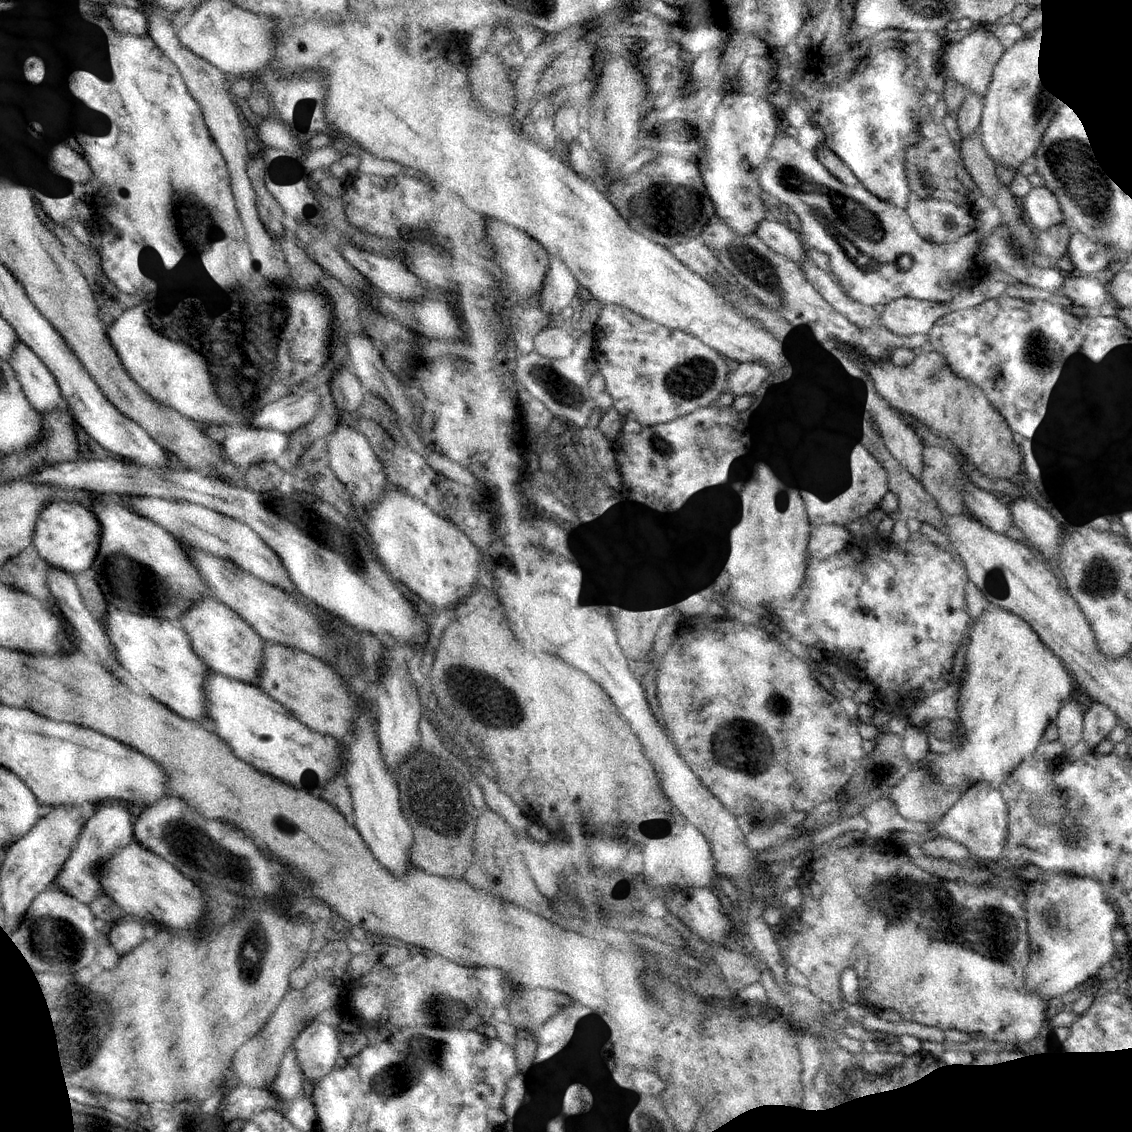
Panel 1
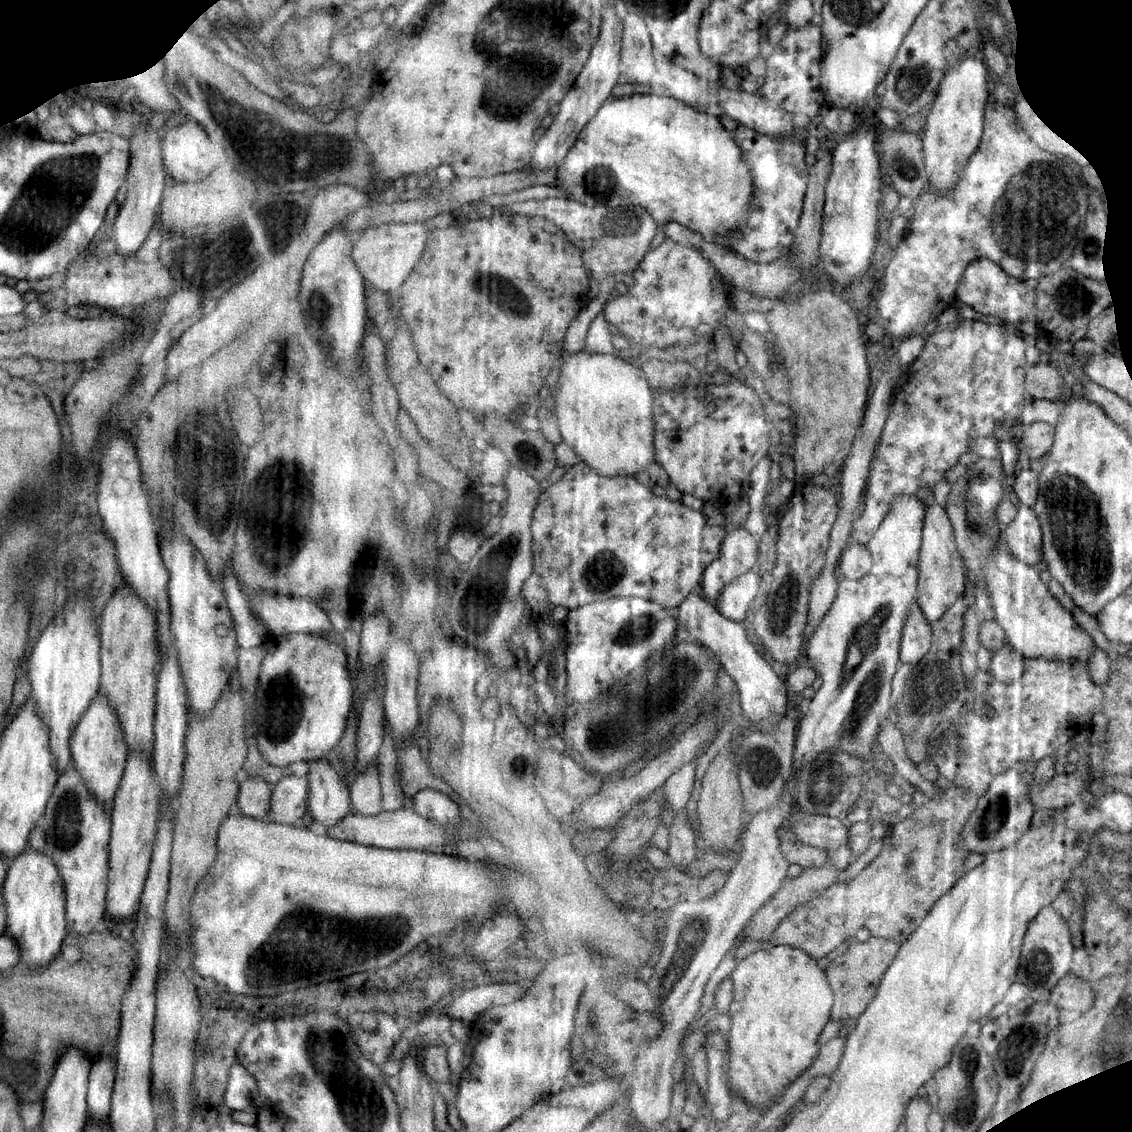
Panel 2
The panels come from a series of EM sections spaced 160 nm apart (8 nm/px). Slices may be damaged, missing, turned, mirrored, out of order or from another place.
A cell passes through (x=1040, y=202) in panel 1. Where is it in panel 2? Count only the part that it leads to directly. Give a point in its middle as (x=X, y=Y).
(x=1025, y=535)

